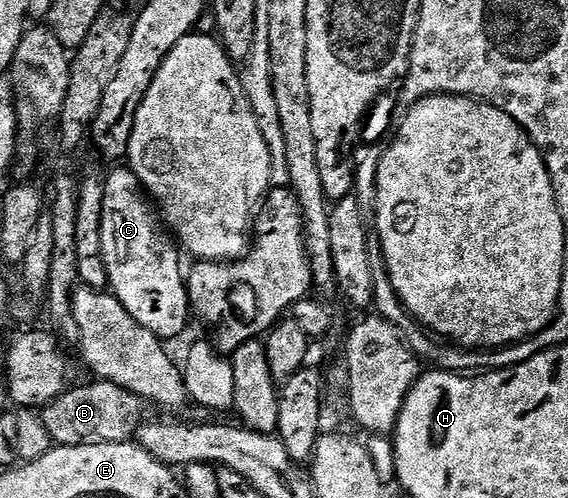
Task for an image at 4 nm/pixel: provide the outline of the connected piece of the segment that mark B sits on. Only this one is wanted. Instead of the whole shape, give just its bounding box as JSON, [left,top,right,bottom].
[43,378,145,446]

